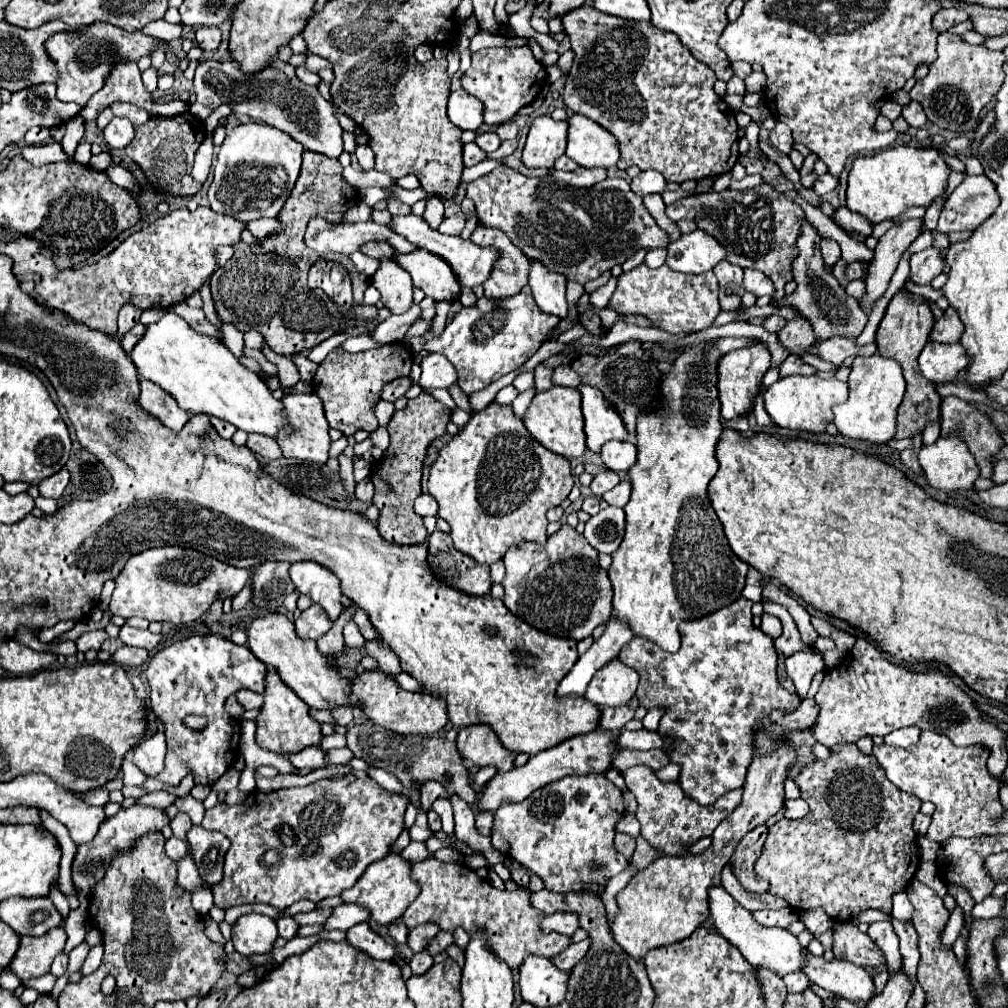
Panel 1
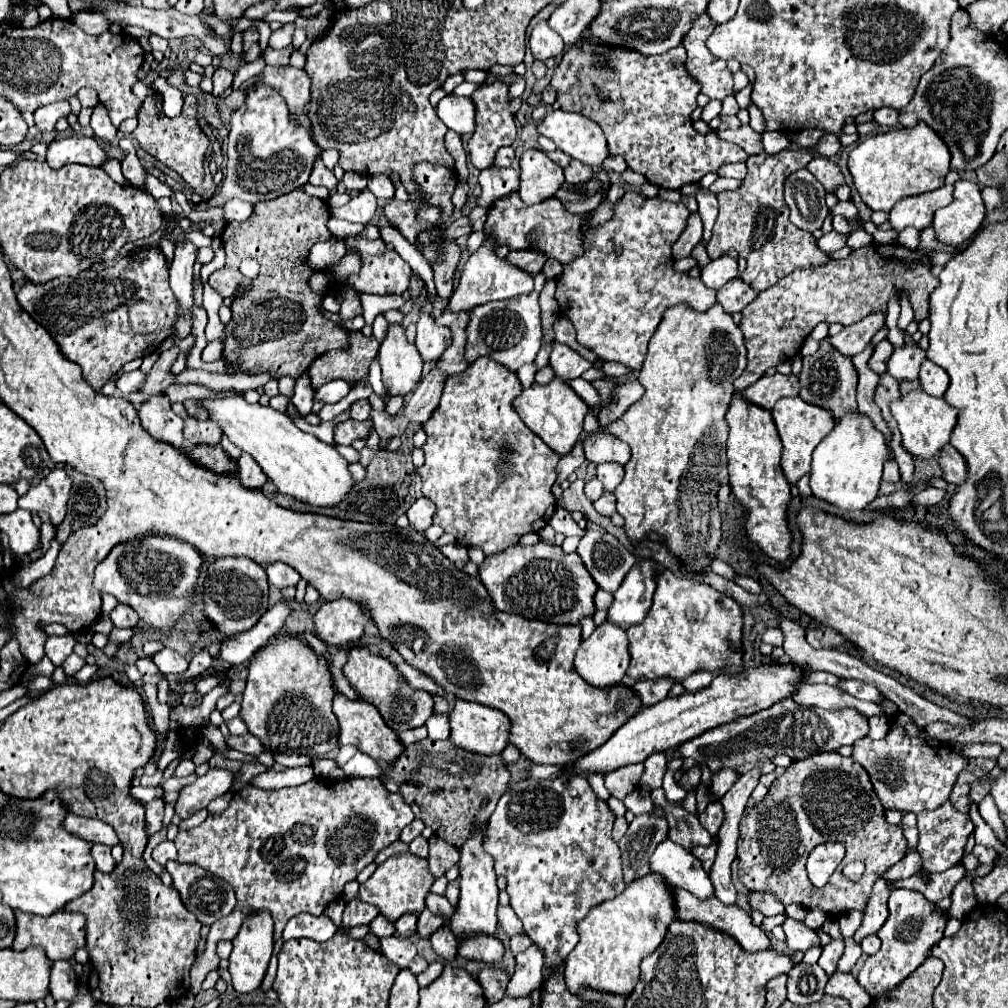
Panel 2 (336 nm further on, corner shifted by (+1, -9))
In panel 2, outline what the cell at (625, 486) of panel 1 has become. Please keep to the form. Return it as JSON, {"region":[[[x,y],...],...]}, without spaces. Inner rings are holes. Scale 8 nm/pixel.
{"region":[[[604,492],[596,502],[594,502],[594,508],[600,512],[600,514],[614,514],[616,512],[616,498],[612,492]]]}

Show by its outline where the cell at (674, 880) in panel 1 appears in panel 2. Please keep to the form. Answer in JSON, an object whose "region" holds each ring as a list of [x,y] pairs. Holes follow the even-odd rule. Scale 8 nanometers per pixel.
{"region":[[[658,874],[638,878],[628,884],[620,896],[594,906],[588,918],[578,924],[580,942],[568,954],[564,964],[568,990],[572,994],[598,990],[628,996],[640,978],[640,960],[660,946],[672,920],[676,920],[676,908],[670,888]]]}

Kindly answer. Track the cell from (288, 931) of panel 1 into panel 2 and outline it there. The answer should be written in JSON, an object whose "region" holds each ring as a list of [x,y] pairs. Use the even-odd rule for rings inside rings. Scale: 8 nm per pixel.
{"region":[[[298,914],[294,916],[286,928],[284,928],[284,940],[294,940],[294,938],[310,938],[316,942],[324,942],[332,938],[336,932],[336,924],[328,916],[312,916],[312,914]]]}

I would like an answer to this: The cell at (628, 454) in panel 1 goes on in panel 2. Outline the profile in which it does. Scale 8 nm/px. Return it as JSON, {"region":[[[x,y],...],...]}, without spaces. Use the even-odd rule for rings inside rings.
{"region":[[[606,462],[606,464],[598,466],[598,476],[596,476],[596,478],[604,484],[606,490],[612,492],[612,490],[620,484],[622,476],[624,476],[624,468],[622,468],[620,464],[616,464],[616,462]]]}

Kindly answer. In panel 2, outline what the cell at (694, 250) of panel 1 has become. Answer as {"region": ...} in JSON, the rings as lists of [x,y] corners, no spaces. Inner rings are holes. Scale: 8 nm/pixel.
{"region":[[[720,256],[716,260],[710,260],[710,264],[706,264],[702,268],[702,282],[714,290],[722,288],[726,282],[730,282],[732,278],[738,276],[738,260],[730,258],[730,256]]]}

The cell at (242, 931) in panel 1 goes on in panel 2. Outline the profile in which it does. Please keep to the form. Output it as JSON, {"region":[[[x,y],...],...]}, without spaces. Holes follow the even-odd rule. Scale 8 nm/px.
{"region":[[[258,912],[258,914],[252,914],[250,918],[246,918],[246,922],[240,926],[240,932],[234,936],[232,944],[234,944],[234,948],[230,954],[230,968],[228,968],[232,974],[232,986],[240,994],[248,994],[248,992],[260,988],[262,978],[268,970],[270,956],[272,956],[274,938],[272,938],[270,912]]]}

